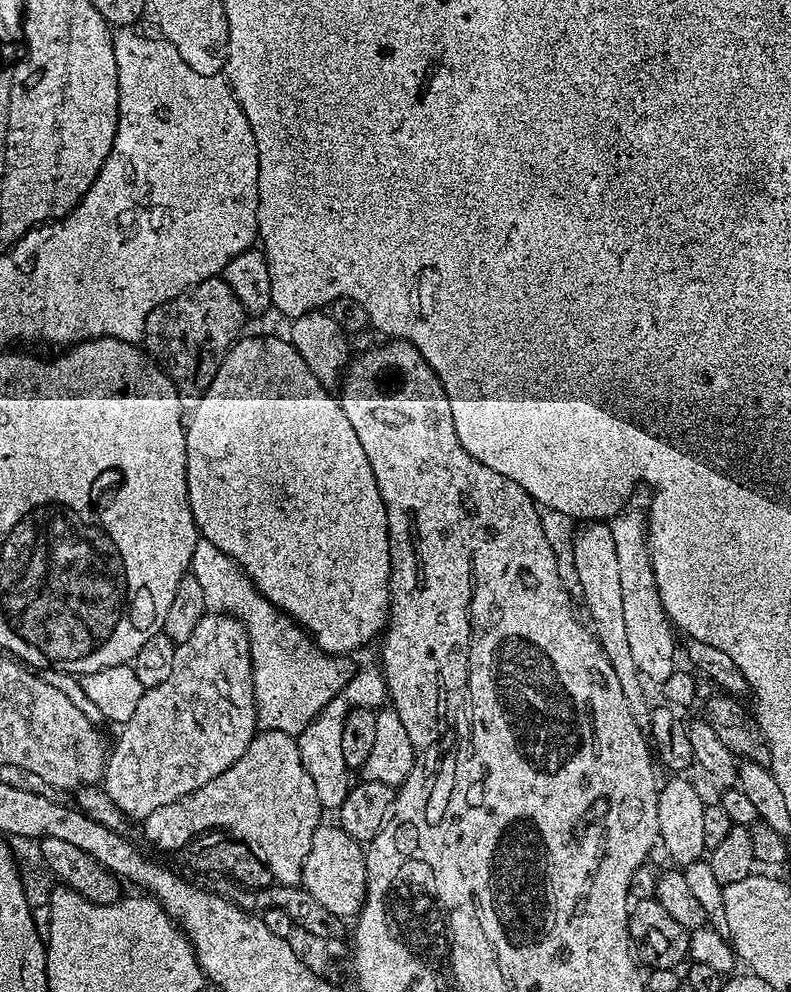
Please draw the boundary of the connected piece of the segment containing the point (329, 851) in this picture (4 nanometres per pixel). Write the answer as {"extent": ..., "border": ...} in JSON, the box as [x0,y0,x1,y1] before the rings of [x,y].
{"extent":[300,823,368,918],"border":[[[321,823],[320,827],[314,830],[310,838],[310,854],[306,854],[304,869],[300,875],[302,887],[308,891],[321,906],[326,906],[330,914],[341,918],[355,917],[364,906],[364,898],[368,895],[368,867],[364,861],[366,855],[362,844],[352,838],[350,834],[335,823]]]}

